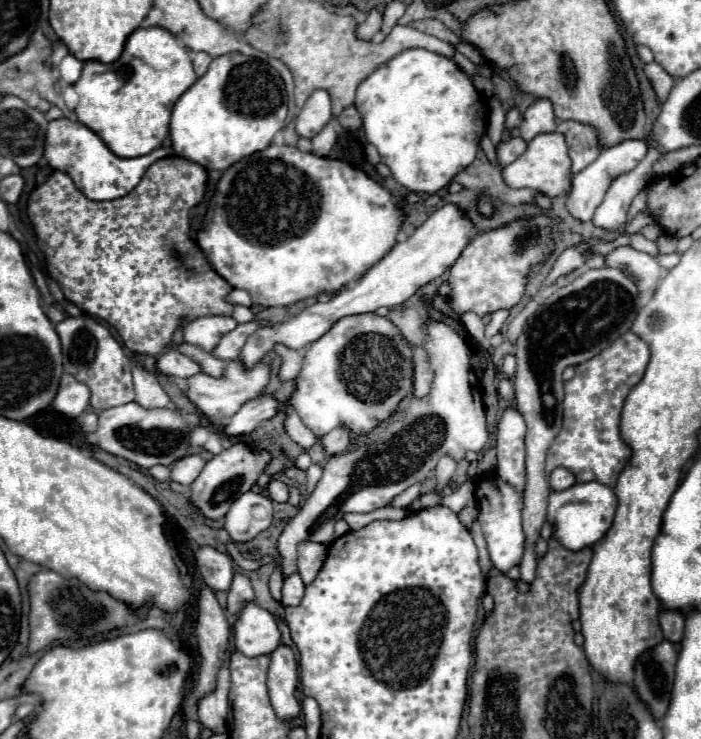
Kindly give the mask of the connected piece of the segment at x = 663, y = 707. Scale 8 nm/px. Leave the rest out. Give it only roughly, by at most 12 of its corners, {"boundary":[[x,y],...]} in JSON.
{"boundary":[[676,650],[642,652],[634,686],[658,720],[668,710]]}

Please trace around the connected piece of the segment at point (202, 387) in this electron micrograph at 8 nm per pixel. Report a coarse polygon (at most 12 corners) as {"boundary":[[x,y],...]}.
{"boundary":[[264,360],[226,376],[186,380],[188,398],[204,414],[236,414],[260,396],[272,366]]}

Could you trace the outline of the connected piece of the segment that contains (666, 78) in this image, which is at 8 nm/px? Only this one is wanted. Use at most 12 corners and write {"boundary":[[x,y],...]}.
{"boundary":[[656,62],[644,66],[656,96],[664,102],[672,76]]}

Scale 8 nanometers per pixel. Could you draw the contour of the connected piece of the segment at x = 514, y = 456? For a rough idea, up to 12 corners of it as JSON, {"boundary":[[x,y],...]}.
{"boundary":[[506,408],[496,432],[496,476],[526,488],[526,424]]}

